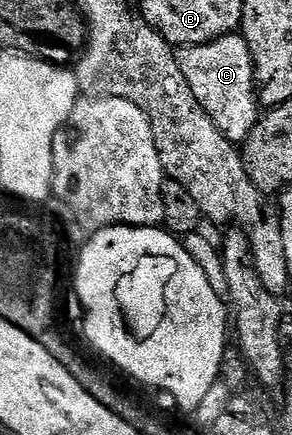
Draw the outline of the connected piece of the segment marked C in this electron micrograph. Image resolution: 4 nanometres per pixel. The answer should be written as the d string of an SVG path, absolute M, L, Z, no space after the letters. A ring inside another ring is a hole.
M230 34L206 44L185 46L180 49L179 59L183 78L187 78L187 86L191 86L191 94L195 94L201 109L231 143L240 145L251 134L259 119L253 55L245 37Z

